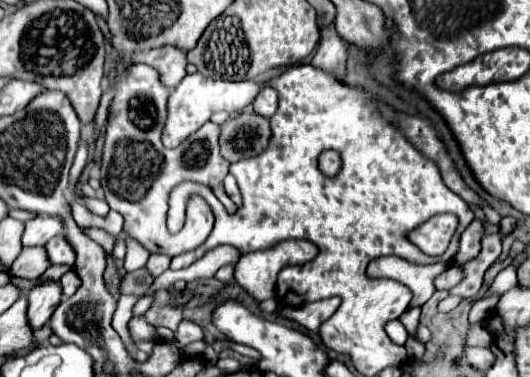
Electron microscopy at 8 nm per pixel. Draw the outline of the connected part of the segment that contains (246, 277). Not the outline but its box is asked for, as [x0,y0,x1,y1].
[234,241,316,299]

